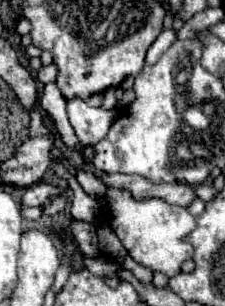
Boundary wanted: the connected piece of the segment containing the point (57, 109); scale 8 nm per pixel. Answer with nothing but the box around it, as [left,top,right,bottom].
[40,83,86,151]

